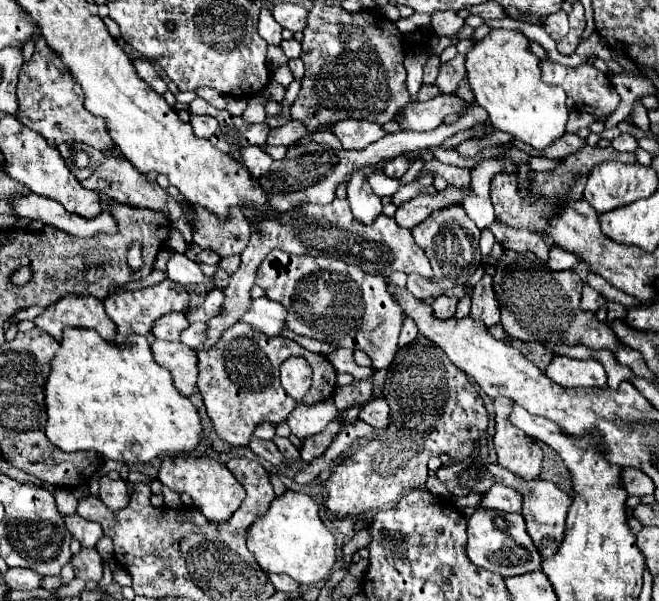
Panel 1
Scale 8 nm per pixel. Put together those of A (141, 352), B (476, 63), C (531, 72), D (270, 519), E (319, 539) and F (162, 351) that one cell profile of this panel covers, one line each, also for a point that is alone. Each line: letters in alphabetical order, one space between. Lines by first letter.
A
B C
D E
F

